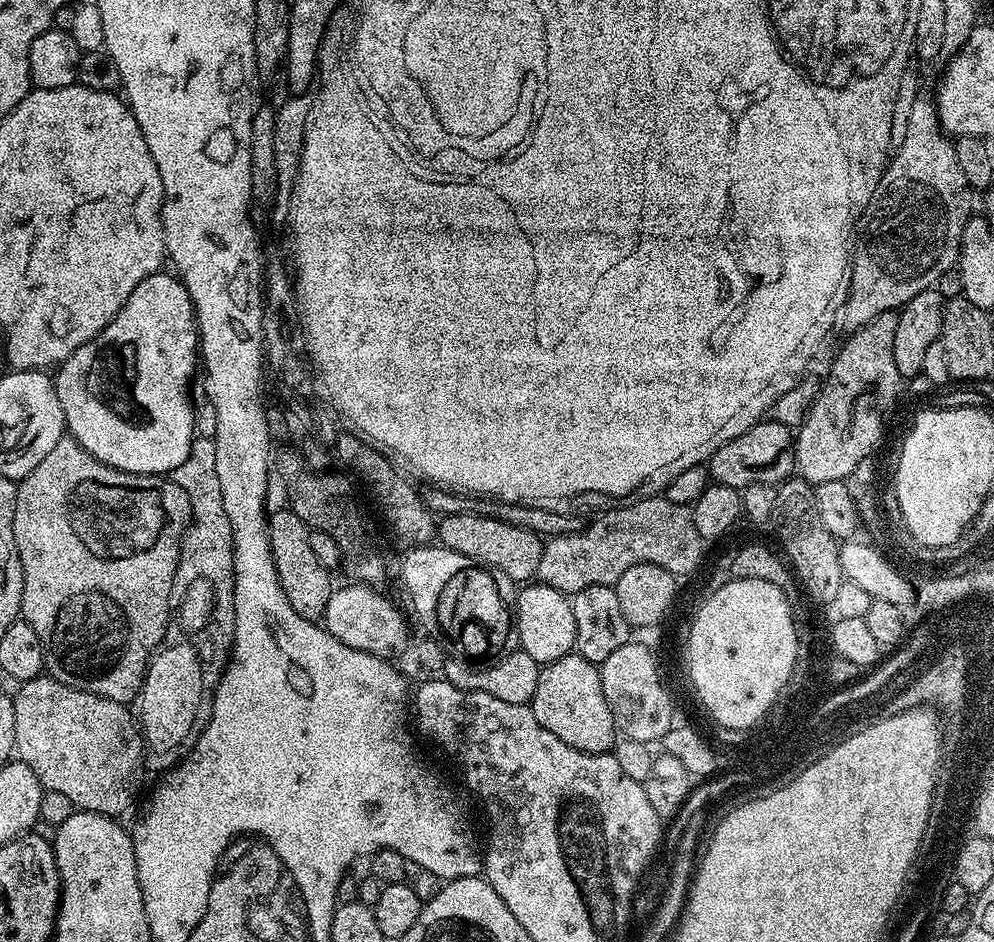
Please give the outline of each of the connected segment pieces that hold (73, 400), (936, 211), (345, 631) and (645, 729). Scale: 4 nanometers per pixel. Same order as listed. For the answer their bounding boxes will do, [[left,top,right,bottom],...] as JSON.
[[54,270,198,476],[838,101,974,333],[322,583,410,661],[598,642,674,741]]

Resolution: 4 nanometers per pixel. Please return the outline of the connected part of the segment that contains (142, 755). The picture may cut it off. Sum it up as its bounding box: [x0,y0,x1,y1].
[13,674,146,818]

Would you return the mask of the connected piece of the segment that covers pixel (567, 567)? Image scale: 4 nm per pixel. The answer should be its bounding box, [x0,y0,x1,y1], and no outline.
[535,495,706,594]

